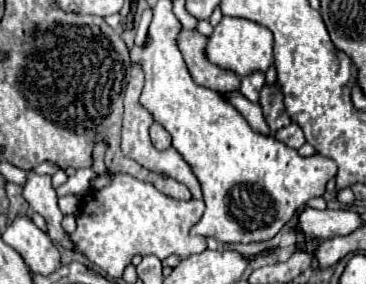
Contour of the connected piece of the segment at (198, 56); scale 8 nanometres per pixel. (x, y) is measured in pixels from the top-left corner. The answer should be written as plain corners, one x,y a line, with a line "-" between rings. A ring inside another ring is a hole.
182,29
176,43
188,65
192,79
198,85
208,87
208,89
220,93
222,97
226,97
226,93
230,93
230,91
238,91
240,77
234,71
222,69
208,61
208,57
206,57
208,39
204,35
200,35
198,31

